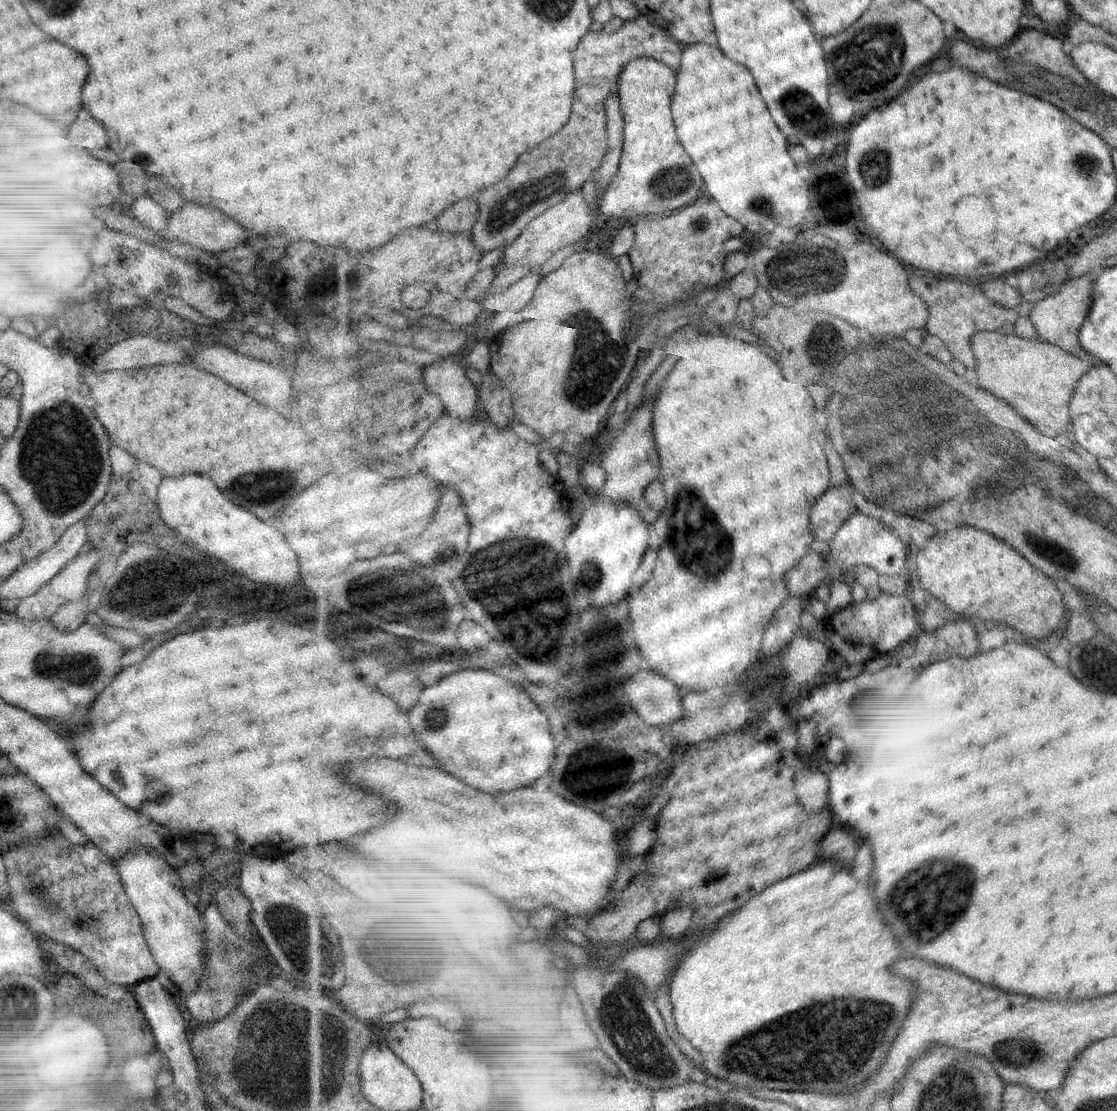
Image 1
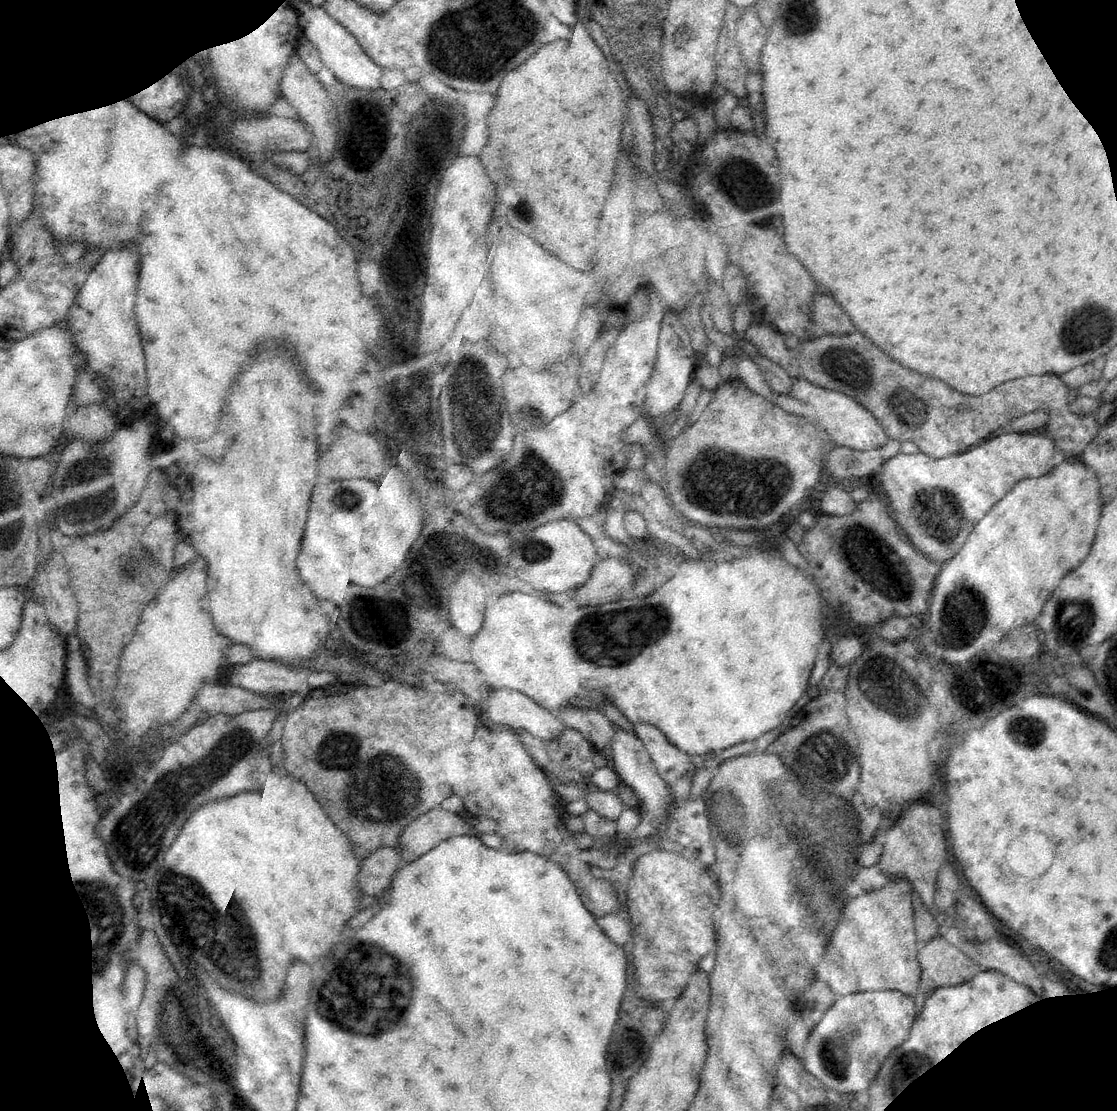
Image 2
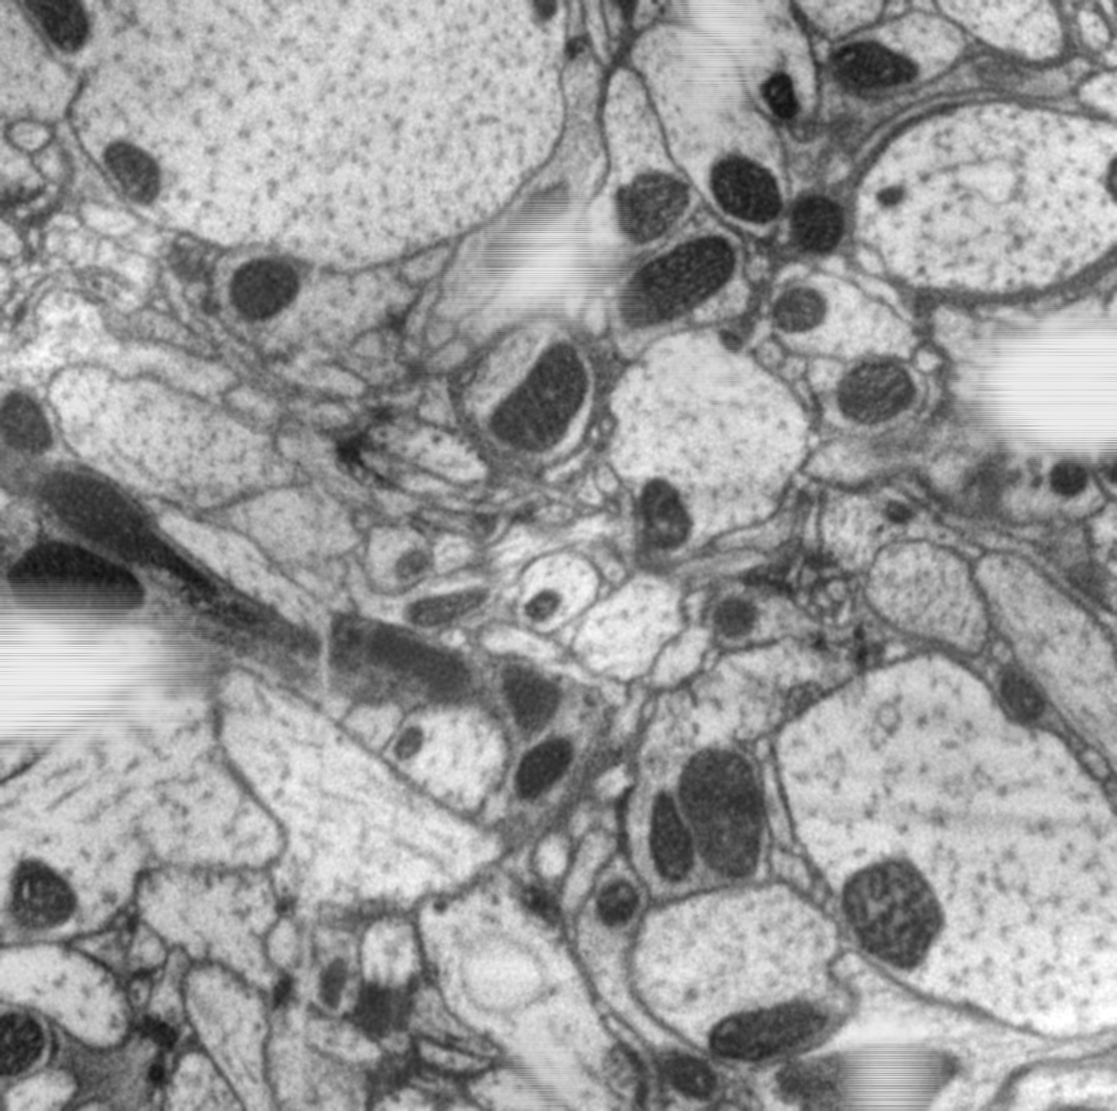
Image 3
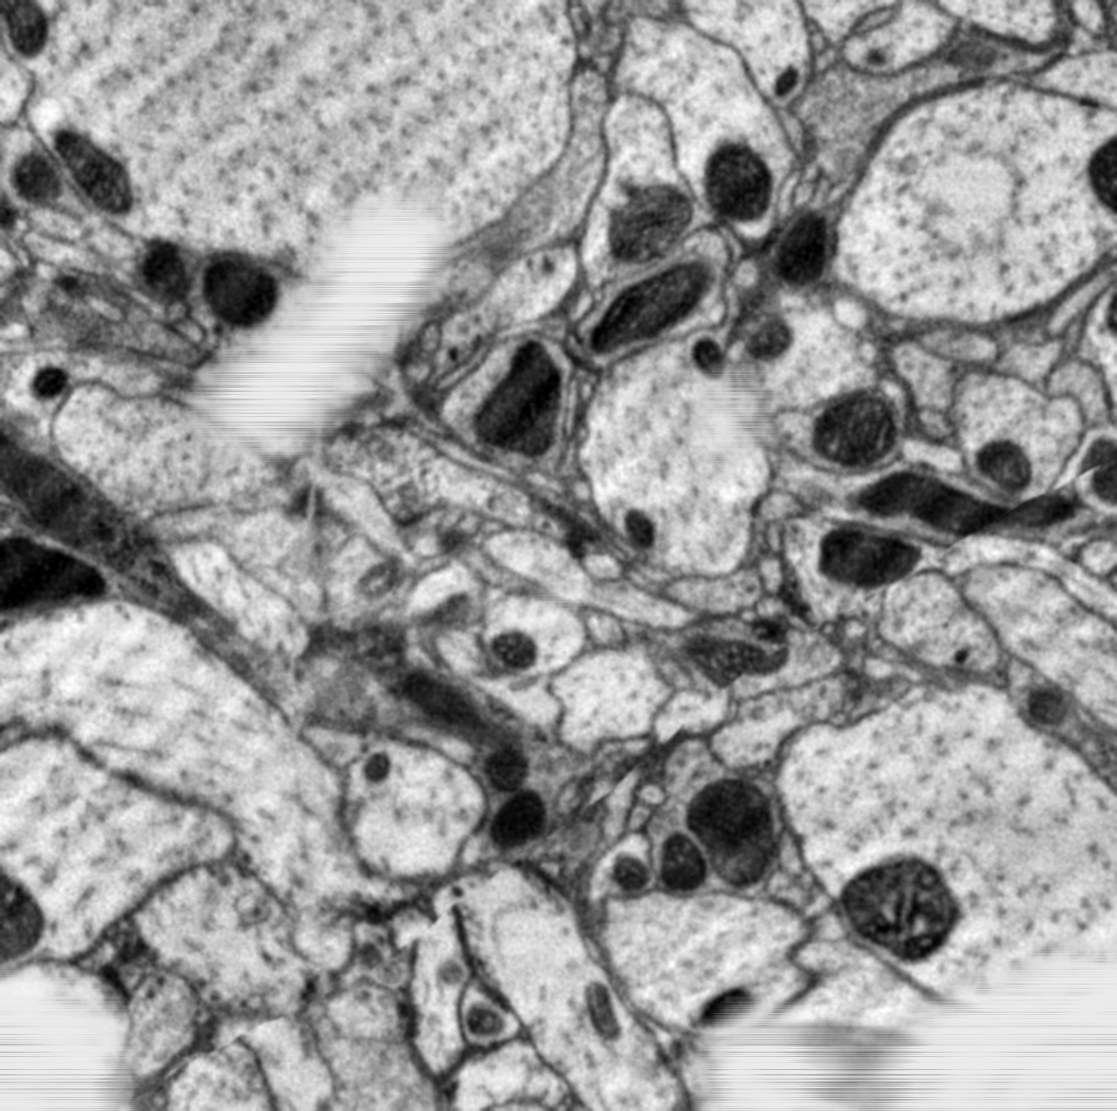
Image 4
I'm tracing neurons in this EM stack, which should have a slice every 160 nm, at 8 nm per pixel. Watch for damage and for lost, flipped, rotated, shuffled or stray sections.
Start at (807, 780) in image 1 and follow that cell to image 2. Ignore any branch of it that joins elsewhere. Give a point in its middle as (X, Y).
(421, 836)

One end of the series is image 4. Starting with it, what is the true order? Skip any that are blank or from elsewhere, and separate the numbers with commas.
4, 3, 2, 1

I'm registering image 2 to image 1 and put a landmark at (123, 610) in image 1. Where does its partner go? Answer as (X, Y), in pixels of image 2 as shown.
(350, 177)

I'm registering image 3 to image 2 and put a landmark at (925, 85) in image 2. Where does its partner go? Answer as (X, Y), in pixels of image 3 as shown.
(258, 68)

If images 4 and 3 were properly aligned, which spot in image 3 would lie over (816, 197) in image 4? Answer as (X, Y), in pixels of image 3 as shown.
(811, 189)

